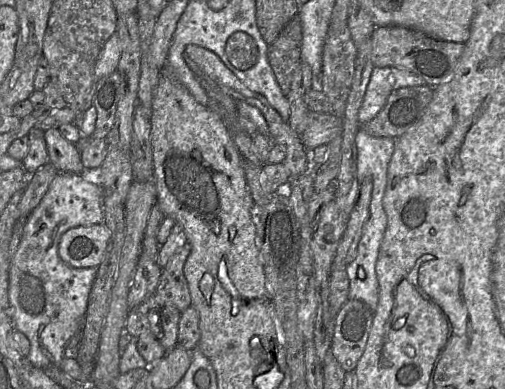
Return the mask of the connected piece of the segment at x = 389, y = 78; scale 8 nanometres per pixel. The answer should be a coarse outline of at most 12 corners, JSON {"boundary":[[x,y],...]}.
{"boundary":[[374,67],[359,111],[371,121],[393,91],[425,84],[406,69]]}

